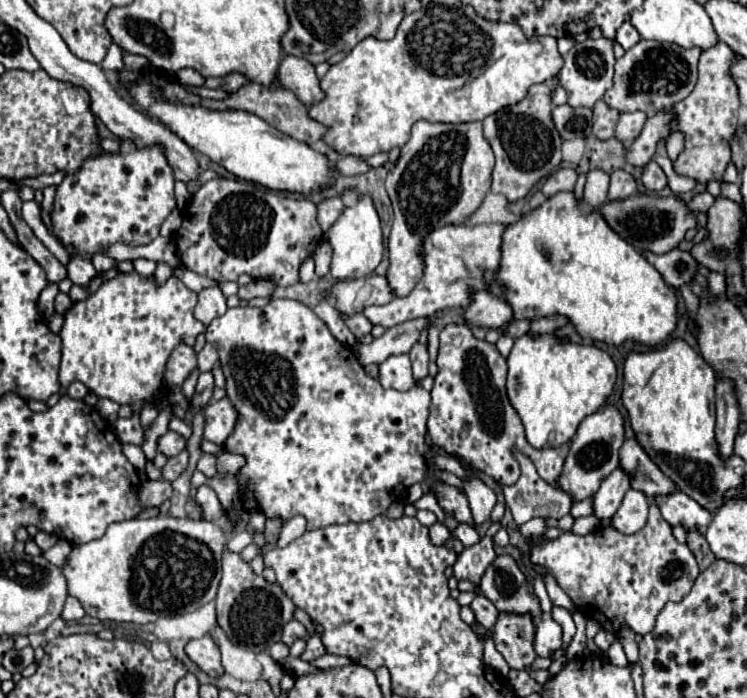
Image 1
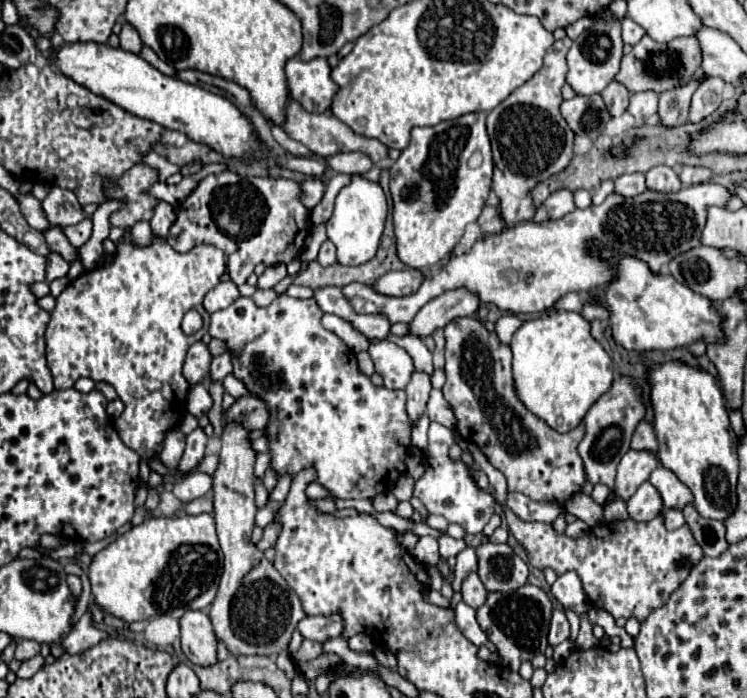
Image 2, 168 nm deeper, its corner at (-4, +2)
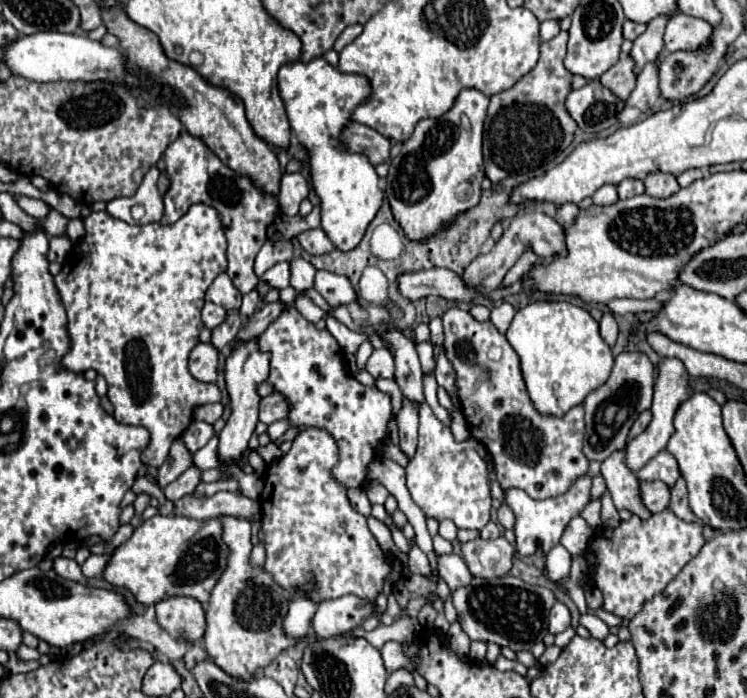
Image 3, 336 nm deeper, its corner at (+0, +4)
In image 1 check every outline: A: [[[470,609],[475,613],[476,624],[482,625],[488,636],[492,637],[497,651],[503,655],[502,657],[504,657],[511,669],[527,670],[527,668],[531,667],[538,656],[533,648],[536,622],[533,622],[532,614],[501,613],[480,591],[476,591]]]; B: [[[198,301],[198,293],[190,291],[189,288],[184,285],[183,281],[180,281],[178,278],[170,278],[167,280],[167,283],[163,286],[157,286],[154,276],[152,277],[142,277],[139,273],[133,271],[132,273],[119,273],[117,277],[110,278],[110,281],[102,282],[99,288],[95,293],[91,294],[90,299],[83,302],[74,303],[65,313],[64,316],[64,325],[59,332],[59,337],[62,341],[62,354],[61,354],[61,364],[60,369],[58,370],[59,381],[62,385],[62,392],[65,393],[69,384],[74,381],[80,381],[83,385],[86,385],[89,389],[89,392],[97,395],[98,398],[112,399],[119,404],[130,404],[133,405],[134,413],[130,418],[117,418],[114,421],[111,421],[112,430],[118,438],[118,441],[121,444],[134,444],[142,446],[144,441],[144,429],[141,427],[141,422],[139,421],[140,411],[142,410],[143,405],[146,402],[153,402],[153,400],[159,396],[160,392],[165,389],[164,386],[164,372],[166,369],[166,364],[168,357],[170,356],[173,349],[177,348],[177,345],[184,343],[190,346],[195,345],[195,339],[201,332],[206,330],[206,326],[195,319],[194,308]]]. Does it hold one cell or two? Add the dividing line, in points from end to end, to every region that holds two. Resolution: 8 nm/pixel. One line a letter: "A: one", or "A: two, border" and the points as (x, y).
A: two, border (500, 612), (493, 623), (490, 636)
B: one

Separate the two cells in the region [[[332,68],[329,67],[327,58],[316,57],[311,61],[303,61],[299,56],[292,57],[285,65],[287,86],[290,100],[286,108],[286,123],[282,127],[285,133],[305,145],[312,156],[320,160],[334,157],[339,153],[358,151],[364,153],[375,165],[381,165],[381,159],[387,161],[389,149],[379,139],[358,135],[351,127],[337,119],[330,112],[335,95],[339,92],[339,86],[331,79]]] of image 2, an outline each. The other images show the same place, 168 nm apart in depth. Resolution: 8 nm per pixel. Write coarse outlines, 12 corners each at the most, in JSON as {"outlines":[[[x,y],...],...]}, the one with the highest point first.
{"outlines":[[[327,58],[285,65],[290,100],[329,113],[339,86]],[[289,100],[282,128],[320,160],[355,151],[388,159],[379,139]]]}

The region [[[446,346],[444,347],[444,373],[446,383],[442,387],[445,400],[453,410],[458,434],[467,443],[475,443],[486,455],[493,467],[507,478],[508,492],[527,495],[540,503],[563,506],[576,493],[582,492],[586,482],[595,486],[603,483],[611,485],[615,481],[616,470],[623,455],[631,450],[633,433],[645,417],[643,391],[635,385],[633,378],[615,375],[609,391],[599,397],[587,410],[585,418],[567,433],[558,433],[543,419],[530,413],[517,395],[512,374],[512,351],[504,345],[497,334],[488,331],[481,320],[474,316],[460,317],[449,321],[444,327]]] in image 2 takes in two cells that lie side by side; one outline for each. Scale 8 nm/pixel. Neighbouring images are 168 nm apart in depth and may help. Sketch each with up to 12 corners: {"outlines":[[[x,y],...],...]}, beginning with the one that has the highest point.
{"outlines":[[[474,316],[444,327],[458,434],[508,492],[563,506],[586,485],[583,422],[517,395],[512,351]],[[615,375],[583,419],[587,482],[611,485],[645,417],[641,387]]]}

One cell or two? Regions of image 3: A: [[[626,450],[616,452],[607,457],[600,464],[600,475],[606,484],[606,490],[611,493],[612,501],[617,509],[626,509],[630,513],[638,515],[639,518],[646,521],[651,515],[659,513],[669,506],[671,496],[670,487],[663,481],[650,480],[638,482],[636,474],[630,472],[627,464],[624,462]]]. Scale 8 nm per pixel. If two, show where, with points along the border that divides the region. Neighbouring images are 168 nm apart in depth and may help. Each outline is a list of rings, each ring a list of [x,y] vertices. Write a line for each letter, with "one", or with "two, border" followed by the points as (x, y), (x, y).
A: two, border (638, 482), (639, 498), (653, 513)

